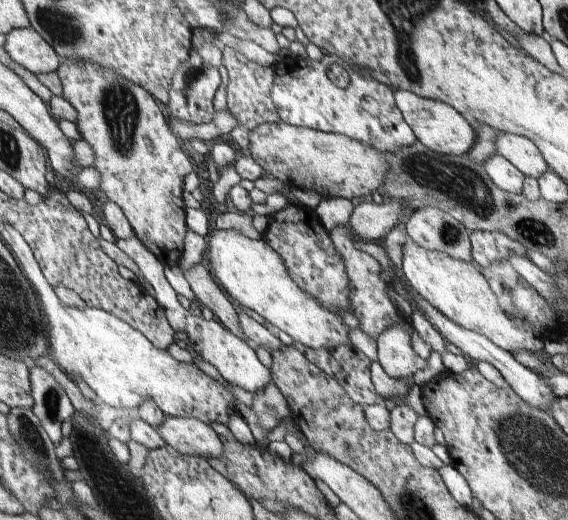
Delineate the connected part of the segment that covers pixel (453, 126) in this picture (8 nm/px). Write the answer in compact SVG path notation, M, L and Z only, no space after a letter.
M396 89L395 98L398 99L399 110L414 129L417 139L430 147L432 151L444 155L465 155L476 139L476 131L470 119L463 118L454 106L433 99L424 99L411 91Z

